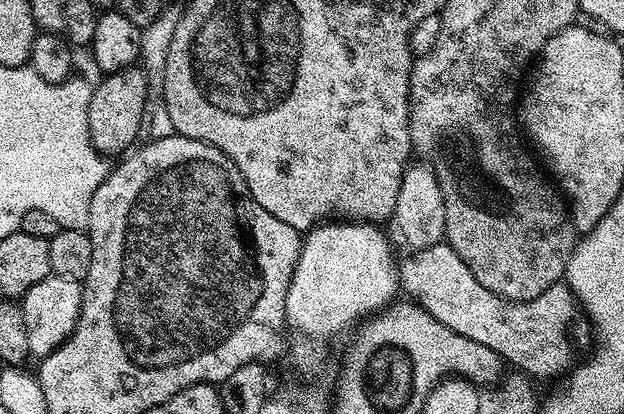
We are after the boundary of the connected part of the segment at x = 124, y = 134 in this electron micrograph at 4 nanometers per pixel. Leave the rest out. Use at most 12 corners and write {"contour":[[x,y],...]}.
{"contour":[[141,66],[96,81],[91,142],[121,151],[142,131],[151,80]]}

